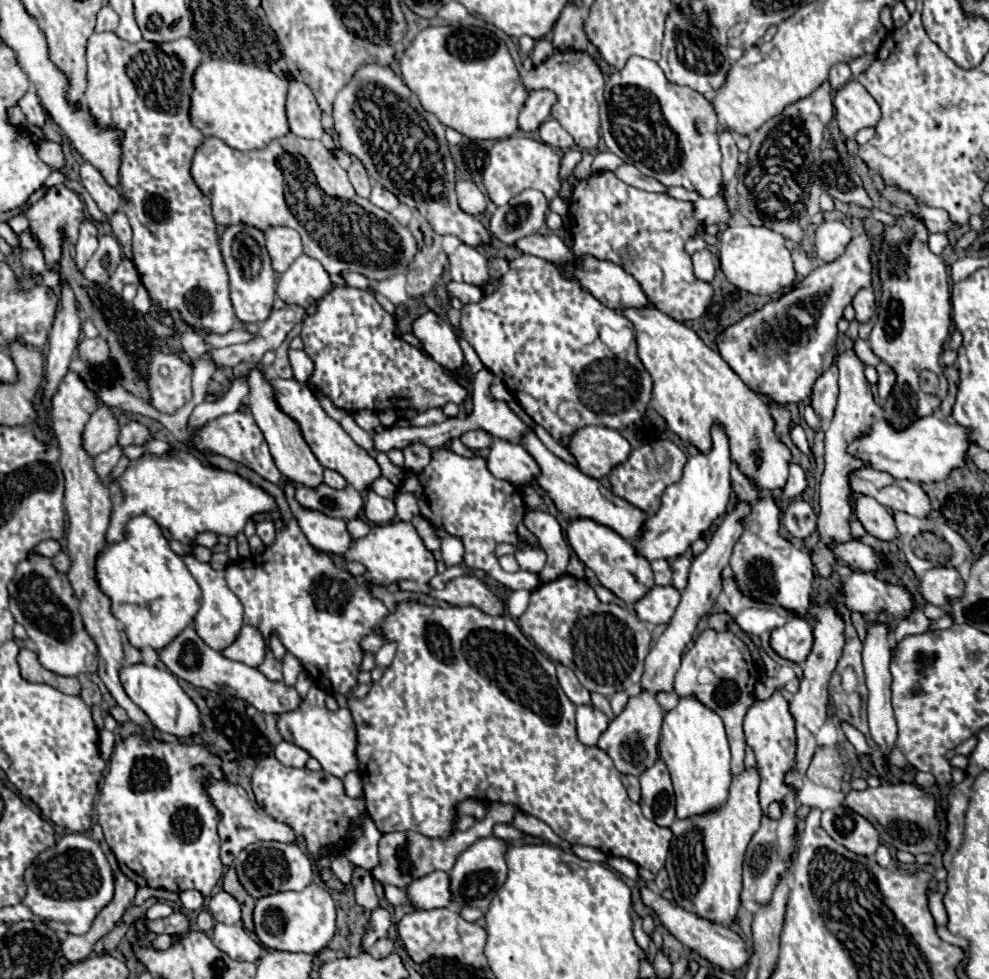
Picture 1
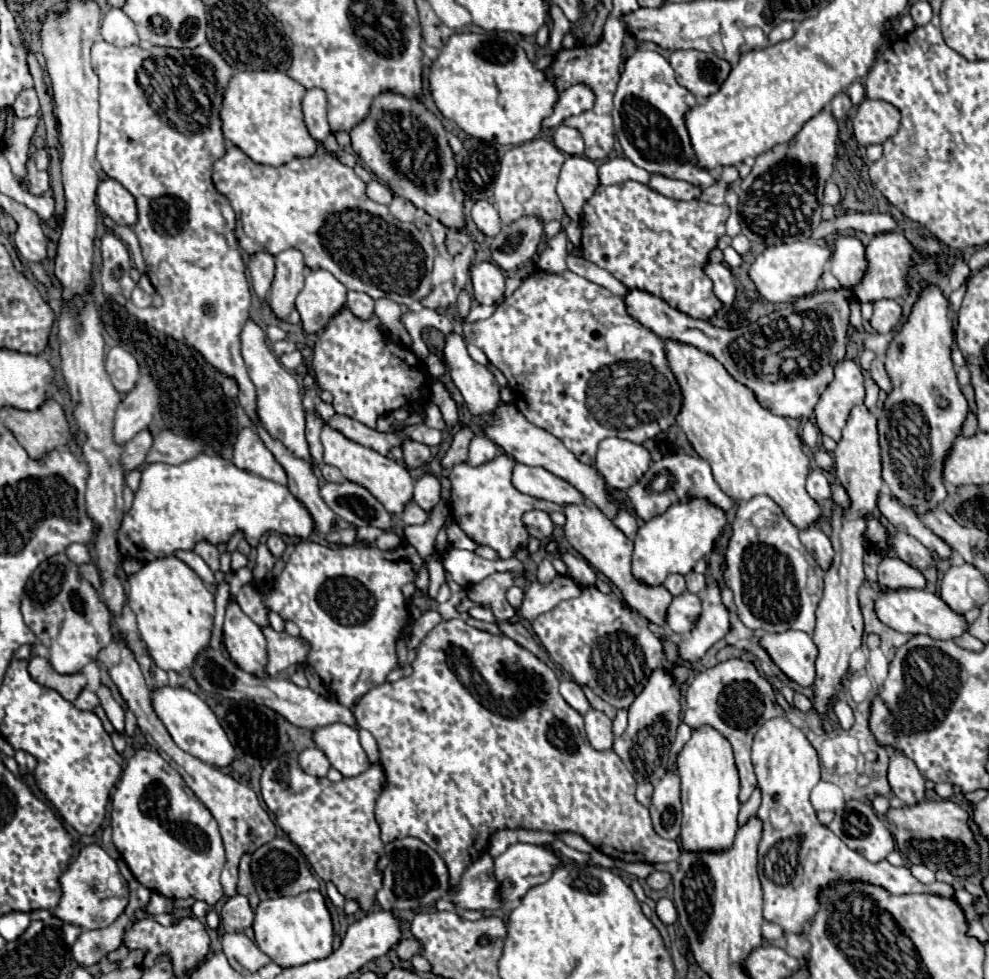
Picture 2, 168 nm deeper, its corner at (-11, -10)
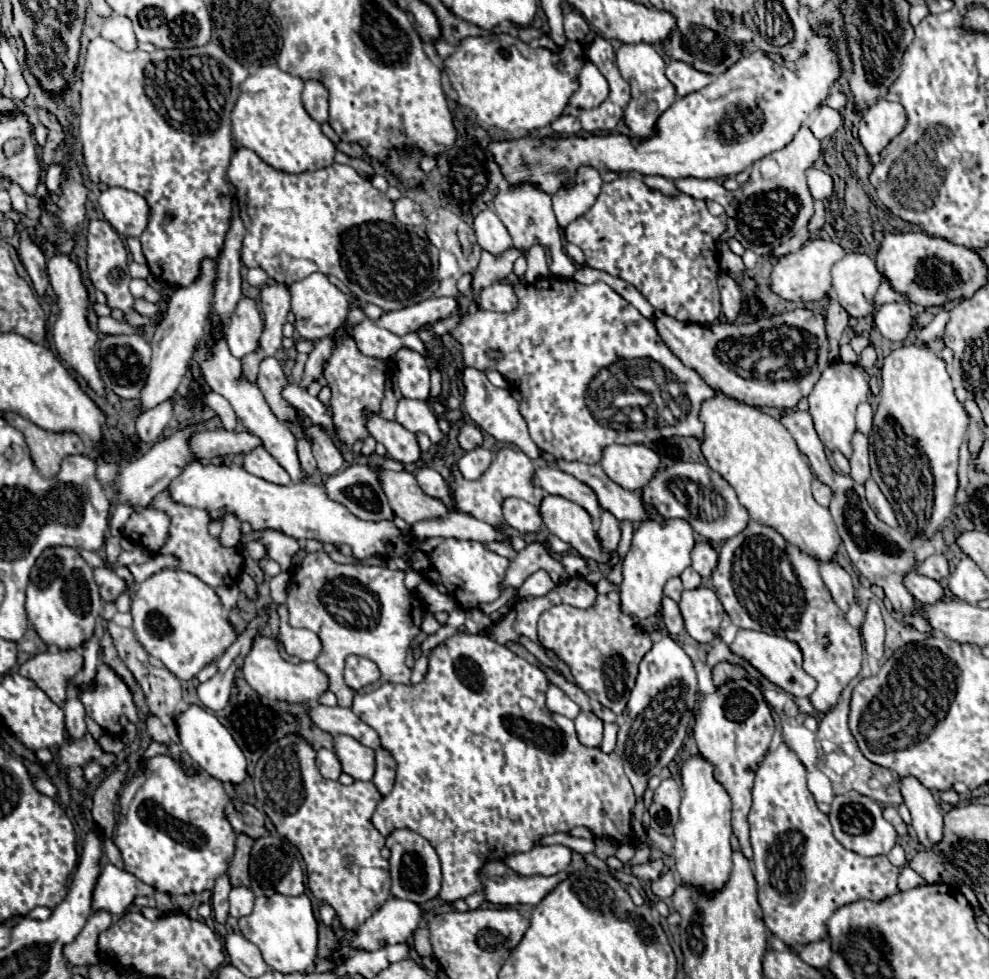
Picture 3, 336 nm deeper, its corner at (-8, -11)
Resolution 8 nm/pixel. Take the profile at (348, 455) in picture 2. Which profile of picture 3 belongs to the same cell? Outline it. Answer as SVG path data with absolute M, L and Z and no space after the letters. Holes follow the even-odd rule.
M382 471L382 485L392 511L408 525L414 525L422 519L446 517L450 513L442 499L434 499L424 493L414 475L408 471Z

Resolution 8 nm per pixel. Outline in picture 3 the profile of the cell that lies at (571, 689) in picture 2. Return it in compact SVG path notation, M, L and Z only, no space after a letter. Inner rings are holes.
M550 685L548 691L546 691L546 707L552 713L564 715L568 719L574 719L580 713L580 707L562 689L558 689L556 685Z

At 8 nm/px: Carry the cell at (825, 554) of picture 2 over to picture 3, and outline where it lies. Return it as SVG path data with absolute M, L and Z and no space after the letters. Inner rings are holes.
M820 563L820 575L832 593L834 603L846 613L854 603L854 587L850 575L838 563Z

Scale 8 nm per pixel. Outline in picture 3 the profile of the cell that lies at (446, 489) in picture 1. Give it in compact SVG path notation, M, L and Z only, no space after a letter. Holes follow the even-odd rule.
M504 447L498 451L496 459L492 461L492 465L488 467L488 471L476 479L476 481L468 481L460 475L460 471L454 469L454 475L456 475L456 489L454 489L454 497L456 497L456 503L458 503L458 509L462 513L468 513L480 521L486 521L486 523L492 523L492 527L504 527L504 515L500 511L500 503L506 499L506 497L518 497L518 499L524 499L532 505L540 505L540 501L544 499L544 491L540 487L536 487L532 483L532 477L534 477L534 463L532 459L522 453L520 449L512 449L512 447Z

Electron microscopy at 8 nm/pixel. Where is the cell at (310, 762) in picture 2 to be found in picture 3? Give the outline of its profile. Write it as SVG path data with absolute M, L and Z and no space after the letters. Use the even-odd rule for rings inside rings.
M320 749L316 763L318 763L318 767L320 767L320 773L322 773L326 779L334 779L334 781L336 781L336 779L340 777L340 773L342 773L342 765L340 765L336 753L330 751L330 749Z

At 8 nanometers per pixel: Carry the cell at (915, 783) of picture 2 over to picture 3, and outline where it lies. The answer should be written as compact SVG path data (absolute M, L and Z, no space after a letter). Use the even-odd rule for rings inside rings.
M908 777L900 781L900 791L906 807L912 813L912 827L926 849L932 849L942 841L944 815L936 805L932 793L916 779Z

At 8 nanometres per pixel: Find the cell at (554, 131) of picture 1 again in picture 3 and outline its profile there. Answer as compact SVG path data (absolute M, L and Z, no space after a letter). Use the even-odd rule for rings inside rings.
M562 115L558 117L554 123L552 123L552 129L554 133L558 135L576 135L580 133L580 119L578 117L572 117L572 115Z

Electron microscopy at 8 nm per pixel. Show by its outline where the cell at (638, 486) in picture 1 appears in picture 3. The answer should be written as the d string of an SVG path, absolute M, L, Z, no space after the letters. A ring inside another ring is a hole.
M674 463L672 467L660 469L654 479L642 491L644 503L650 505L664 519L684 519L692 525L694 533L702 535L712 543L732 539L748 525L748 511L740 505L734 489L708 465L702 463Z

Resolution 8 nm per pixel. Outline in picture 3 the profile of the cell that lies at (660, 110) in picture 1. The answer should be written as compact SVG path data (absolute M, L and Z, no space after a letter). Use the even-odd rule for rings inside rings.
M634 43L634 45L620 45L616 49L616 63L622 73L622 77L630 83L632 89L632 99L624 111L626 125L630 127L632 135L636 139L646 139L654 131L654 123L664 113L676 99L676 89L672 83L668 83L664 75L664 59L660 53L648 45L648 43Z

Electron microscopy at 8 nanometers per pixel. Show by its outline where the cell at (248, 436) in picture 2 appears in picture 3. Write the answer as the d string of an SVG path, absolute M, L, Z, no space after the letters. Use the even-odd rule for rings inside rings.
M258 447L256 451L244 455L244 469L256 477L262 477L270 483L276 485L290 485L292 479L286 473L286 469L262 447Z

